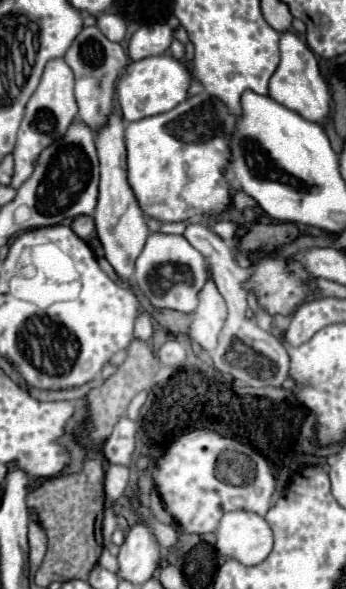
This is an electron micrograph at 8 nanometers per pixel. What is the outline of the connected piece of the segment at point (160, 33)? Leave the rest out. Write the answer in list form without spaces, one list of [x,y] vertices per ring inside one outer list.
[[[170,17],[163,25],[155,23],[155,25],[139,27],[129,41],[129,49],[127,49],[129,57],[133,61],[139,61],[151,55],[165,53],[173,41],[173,32],[175,34],[179,26],[179,20],[176,17]]]

